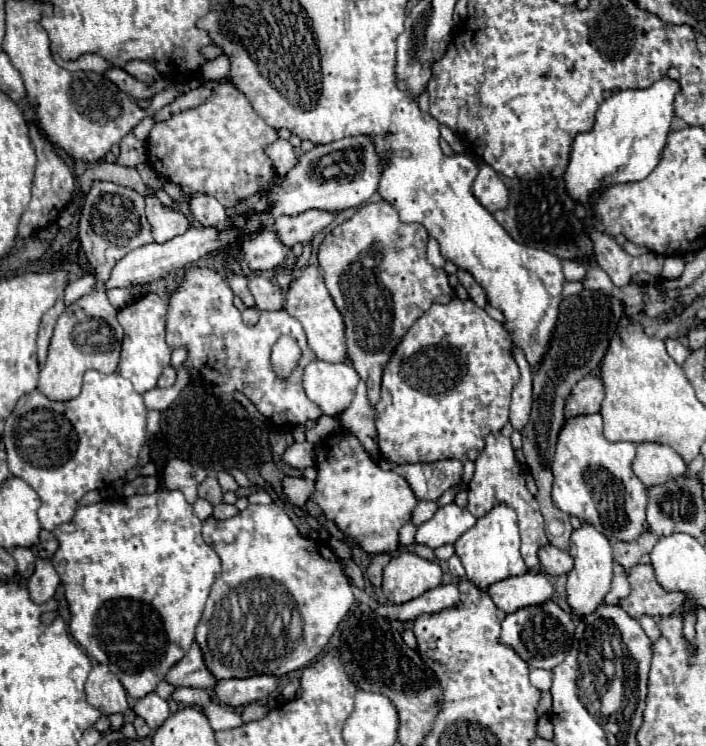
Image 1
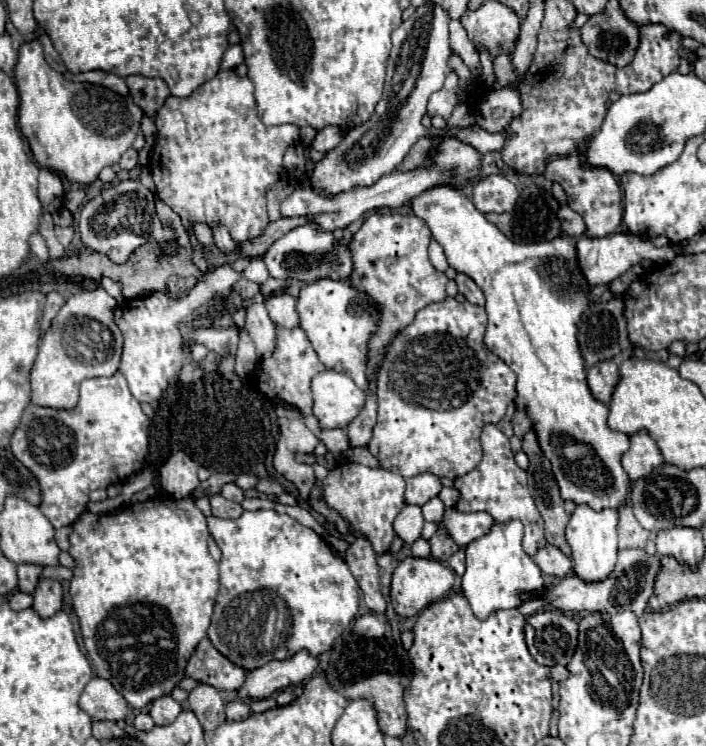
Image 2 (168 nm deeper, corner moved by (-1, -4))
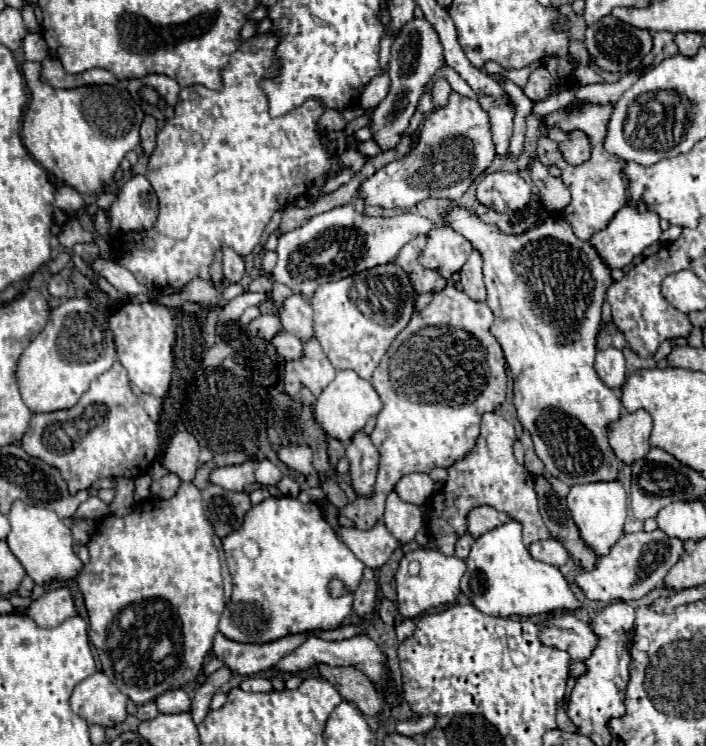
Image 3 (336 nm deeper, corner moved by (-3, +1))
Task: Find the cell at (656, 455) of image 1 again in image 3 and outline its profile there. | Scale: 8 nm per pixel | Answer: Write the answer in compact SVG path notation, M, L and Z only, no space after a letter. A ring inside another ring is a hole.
M646 411L622 413L620 421L610 427L610 447L622 463L632 465L640 457L646 457L650 449L650 433L652 417Z

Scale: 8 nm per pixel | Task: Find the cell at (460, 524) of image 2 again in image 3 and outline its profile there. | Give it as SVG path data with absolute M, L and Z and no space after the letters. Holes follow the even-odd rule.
M480 505L480 507L474 507L470 513L468 513L468 533L478 539L480 535L484 535L486 531L506 523L510 517L506 513L500 513L496 511L494 507L490 505Z

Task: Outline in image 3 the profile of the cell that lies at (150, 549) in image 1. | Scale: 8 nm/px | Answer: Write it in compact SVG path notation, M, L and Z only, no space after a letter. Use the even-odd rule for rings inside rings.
M182 483L182 487L178 489L178 493L170 499L158 499L158 497L148 497L142 501L142 511L132 511L124 517L106 517L100 527L94 531L94 535L88 541L88 553L90 553L90 563L84 565L84 569L78 573L76 583L78 589L84 597L86 609L88 609L88 619L90 619L90 641L98 651L98 659L102 665L104 675L124 693L128 695L136 705L148 703L152 699L156 699L158 695L182 687L188 681L194 681L196 675L202 671L202 663L206 659L206 655L210 653L212 647L212 639L218 633L218 619L220 613L224 609L224 589L222 589L222 563L218 557L218 551L214 547L212 541L212 527L204 515L204 507L202 507L202 499L200 499L200 491L194 487L194 483Z

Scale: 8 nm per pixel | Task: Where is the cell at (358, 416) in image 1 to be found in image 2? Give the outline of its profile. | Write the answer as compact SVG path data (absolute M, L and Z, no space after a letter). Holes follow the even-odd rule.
M318 280L306 284L300 292L296 308L300 314L300 328L310 338L318 358L322 358L322 364L330 370L348 374L362 390L366 390L368 342L378 328L380 308L370 302L368 294L354 288L350 282L340 280Z

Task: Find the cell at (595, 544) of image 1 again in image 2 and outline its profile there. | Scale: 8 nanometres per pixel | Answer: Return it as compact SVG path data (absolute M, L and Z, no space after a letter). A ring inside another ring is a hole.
M578 504L574 514L570 516L570 522L566 526L566 540L572 548L572 560L574 560L574 572L586 582L598 582L614 570L616 564L616 552L618 552L618 512L604 508L600 512L592 510L588 504Z

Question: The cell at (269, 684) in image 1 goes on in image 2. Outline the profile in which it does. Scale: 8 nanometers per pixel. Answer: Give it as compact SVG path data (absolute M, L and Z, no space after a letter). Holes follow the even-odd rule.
M300 650L294 656L284 660L270 660L268 664L250 672L246 678L246 686L238 690L242 698L268 698L276 690L284 690L288 686L296 686L312 676L318 668L318 658L308 650Z

